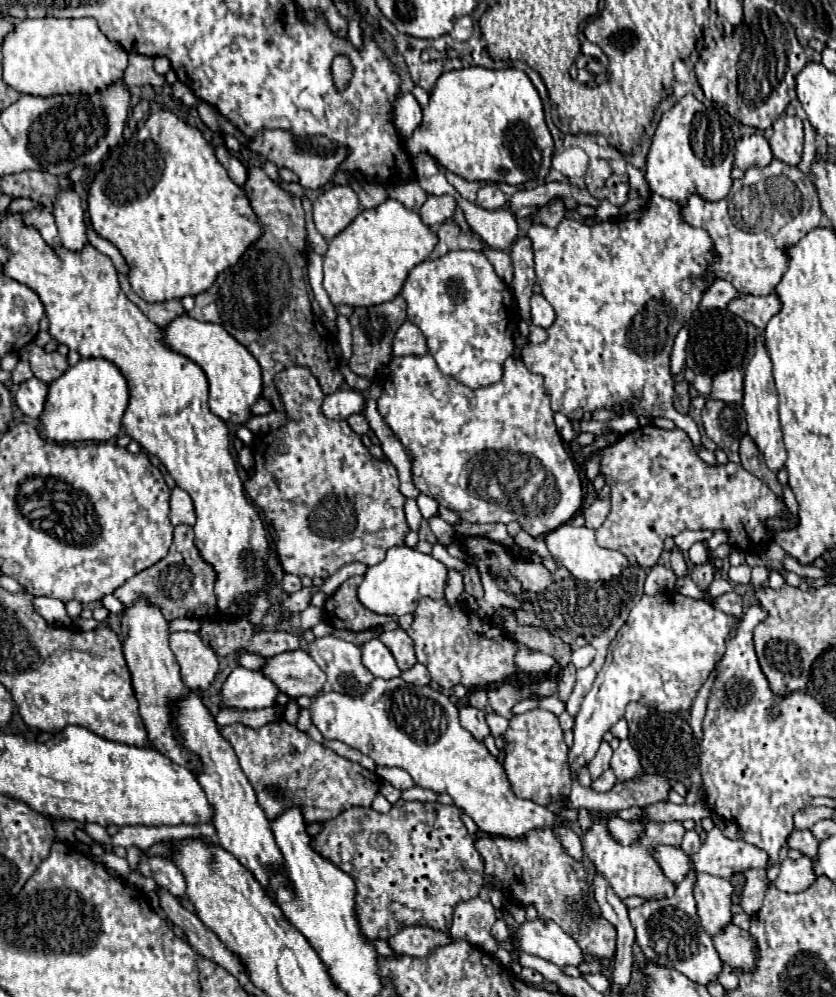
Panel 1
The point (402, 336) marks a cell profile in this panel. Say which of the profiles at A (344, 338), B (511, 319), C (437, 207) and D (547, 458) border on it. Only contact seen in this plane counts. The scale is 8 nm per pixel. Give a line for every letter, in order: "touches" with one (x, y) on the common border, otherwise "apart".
A: apart
B: touches (421, 332)
C: apart
D: touches (410, 354)

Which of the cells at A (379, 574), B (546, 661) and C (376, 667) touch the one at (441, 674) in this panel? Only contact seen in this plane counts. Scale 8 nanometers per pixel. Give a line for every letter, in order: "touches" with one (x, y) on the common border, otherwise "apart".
A: touches (427, 596)
B: touches (516, 660)
C: apart

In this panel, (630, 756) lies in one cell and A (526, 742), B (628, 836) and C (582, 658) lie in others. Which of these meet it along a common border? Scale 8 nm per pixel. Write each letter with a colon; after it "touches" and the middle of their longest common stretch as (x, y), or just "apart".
A: apart
B: apart
C: apart

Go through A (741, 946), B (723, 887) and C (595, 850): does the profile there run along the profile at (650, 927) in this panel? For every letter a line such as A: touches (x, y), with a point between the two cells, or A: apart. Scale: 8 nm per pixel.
A: touches (716, 950)
B: touches (696, 908)
C: touches (662, 898)

